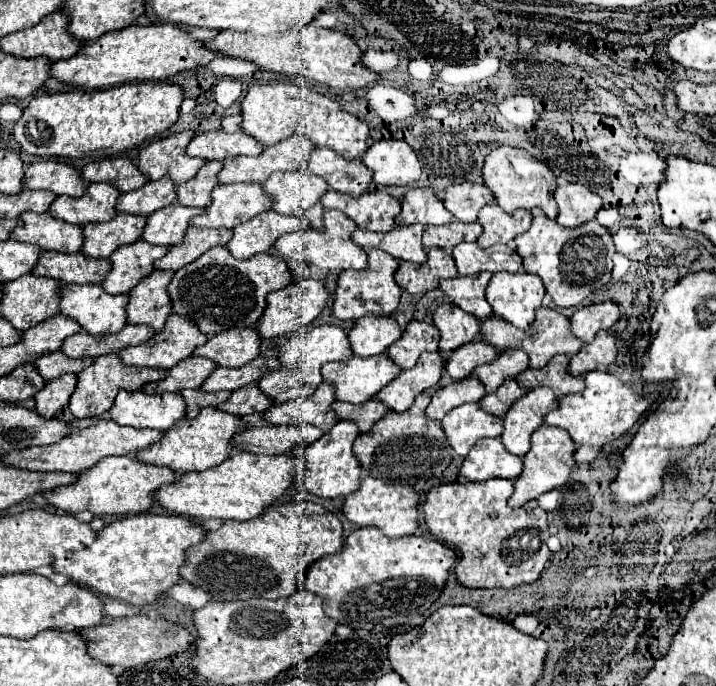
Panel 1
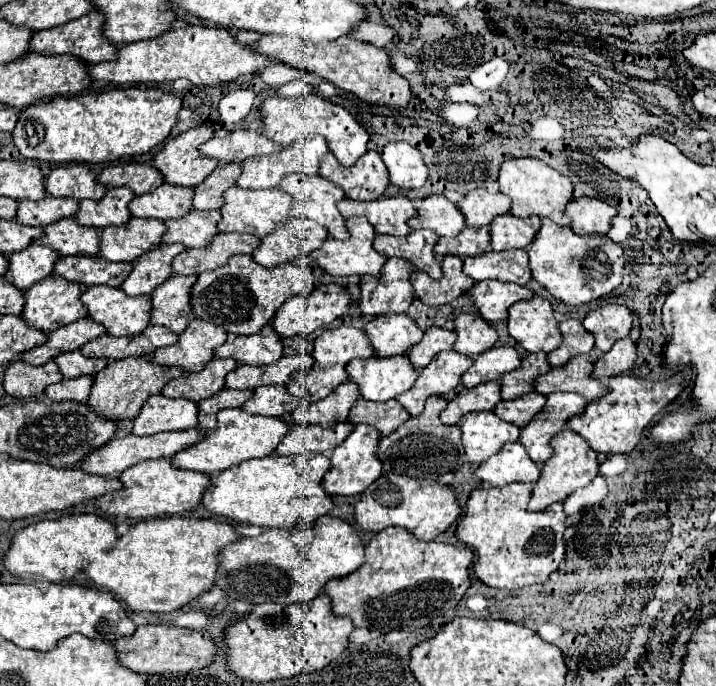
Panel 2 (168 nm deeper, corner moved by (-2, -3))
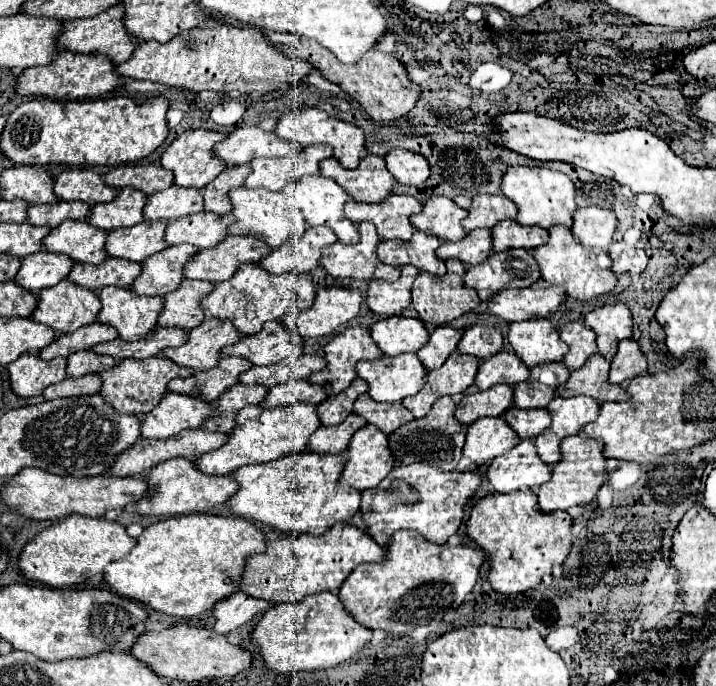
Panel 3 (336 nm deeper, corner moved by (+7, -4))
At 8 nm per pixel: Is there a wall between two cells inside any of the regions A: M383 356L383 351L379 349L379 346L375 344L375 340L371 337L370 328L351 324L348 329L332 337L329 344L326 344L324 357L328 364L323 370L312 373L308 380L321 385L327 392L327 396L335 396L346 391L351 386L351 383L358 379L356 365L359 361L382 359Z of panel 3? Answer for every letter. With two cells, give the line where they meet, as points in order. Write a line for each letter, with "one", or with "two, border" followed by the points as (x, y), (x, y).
A: one

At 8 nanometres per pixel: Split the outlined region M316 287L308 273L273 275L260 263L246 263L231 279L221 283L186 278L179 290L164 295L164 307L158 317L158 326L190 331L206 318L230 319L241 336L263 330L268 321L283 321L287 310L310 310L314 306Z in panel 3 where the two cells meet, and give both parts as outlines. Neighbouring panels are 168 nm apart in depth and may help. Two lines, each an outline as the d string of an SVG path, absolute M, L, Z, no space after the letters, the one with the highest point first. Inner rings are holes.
M246 263L231 279L214 284L214 290L202 301L206 318L230 319L241 336L263 330L268 321L283 321L287 310L310 310L314 306L316 287L308 273L273 275L260 263Z
M186 278L179 290L164 295L164 307L158 317L158 326L190 331L203 323L206 315L202 301L214 290L210 281Z

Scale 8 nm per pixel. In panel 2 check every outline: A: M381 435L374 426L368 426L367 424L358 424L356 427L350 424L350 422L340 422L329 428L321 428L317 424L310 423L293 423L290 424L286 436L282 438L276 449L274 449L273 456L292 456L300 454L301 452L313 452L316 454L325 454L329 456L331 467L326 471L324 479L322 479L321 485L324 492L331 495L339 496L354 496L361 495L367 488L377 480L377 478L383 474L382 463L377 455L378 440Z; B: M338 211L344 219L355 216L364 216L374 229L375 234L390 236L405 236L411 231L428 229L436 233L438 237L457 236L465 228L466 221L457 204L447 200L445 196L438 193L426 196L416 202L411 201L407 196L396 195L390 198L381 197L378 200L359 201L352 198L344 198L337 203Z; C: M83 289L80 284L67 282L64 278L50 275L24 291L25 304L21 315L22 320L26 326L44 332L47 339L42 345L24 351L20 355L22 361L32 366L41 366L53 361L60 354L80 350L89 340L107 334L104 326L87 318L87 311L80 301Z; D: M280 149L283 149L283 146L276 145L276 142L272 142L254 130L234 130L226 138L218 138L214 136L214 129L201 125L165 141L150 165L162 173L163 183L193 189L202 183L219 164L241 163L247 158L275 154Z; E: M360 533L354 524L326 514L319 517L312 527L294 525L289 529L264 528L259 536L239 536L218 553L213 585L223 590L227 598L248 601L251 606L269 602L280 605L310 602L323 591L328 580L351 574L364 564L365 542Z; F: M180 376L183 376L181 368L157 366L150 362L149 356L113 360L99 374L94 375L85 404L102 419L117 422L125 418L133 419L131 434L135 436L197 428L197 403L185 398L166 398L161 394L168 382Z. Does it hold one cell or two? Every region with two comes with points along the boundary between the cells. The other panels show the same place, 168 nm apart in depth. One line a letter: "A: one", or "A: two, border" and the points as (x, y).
A: two, border (354, 427), (341, 442), (329, 456)
B: two, border (416, 202), (416, 212), (406, 222), (411, 230)
C: two, border (86, 317), (84, 316), (65, 325), (60, 325), (47, 335)
D: two, border (214, 136), (206, 140), (197, 149), (201, 155), (213, 157), (219, 163)
E: one
F: two, border (160, 394), (151, 395), (133, 418)

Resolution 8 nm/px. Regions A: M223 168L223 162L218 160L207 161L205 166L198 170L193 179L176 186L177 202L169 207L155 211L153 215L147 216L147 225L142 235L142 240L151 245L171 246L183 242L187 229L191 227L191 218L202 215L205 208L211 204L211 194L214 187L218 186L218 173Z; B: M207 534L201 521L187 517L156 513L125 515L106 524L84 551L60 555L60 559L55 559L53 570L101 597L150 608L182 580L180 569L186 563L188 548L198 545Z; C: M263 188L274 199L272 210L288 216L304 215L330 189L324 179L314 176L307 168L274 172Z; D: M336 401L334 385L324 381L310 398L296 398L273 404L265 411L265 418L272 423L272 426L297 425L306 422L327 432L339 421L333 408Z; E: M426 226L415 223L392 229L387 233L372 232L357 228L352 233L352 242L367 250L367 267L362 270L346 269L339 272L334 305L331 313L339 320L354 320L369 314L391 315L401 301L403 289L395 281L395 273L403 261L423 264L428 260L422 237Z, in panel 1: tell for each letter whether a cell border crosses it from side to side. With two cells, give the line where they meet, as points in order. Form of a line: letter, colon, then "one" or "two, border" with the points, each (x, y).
A: two, border (176, 202), (190, 206), (204, 208)
B: one
C: one
D: one
E: two, border (367, 250), (373, 247), (379, 248), (401, 261)

